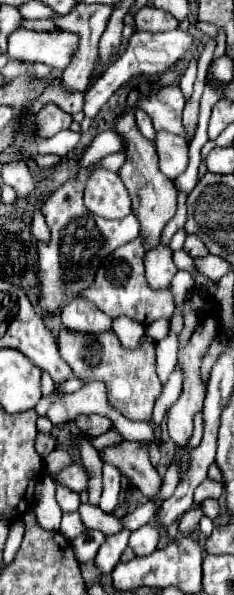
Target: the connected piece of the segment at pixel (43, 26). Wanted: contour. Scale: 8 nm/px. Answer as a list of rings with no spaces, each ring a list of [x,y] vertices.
[[[25,20],[25,22],[23,22],[23,28],[33,28],[33,30],[51,30],[51,32],[61,30],[61,28],[55,26],[55,22],[51,22],[51,20]]]

